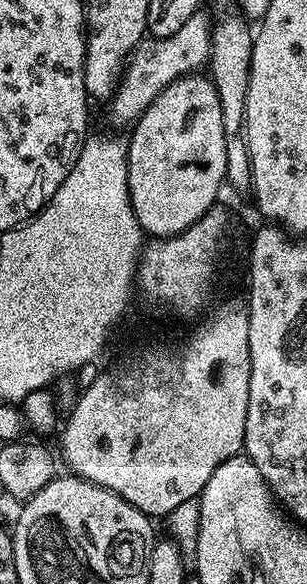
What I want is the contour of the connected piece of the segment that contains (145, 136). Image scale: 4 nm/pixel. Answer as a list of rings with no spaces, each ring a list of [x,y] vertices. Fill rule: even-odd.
[[[194,72],[185,75],[184,78],[175,80],[142,112],[132,130],[133,135],[128,135],[127,138],[129,147],[129,199],[133,205],[137,222],[141,225],[142,231],[146,235],[153,234],[149,236],[154,239],[175,238],[178,234],[182,234],[184,230],[190,230],[204,214],[208,214],[210,210],[214,209],[216,202],[213,201],[216,200],[217,193],[221,190],[221,185],[224,187],[227,182],[225,176],[227,172],[227,140],[225,139],[225,129],[223,128],[223,108],[219,104],[219,92],[215,88],[212,77],[201,72]]]

